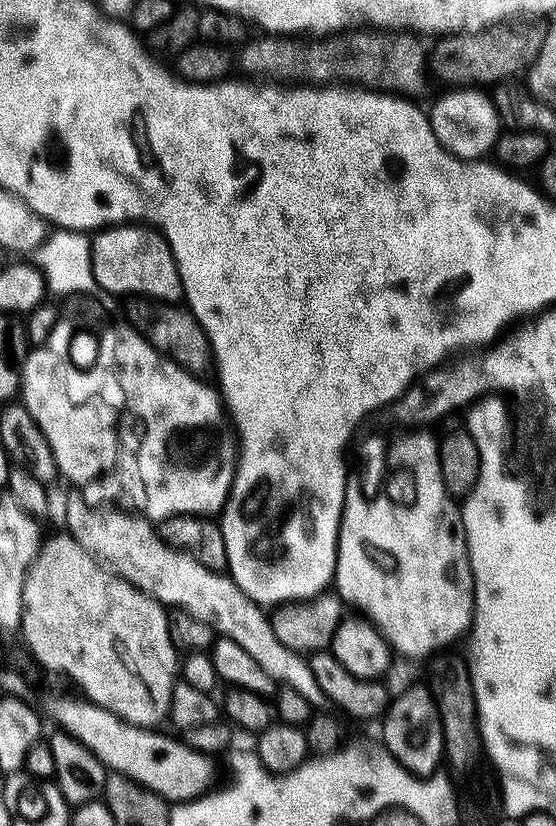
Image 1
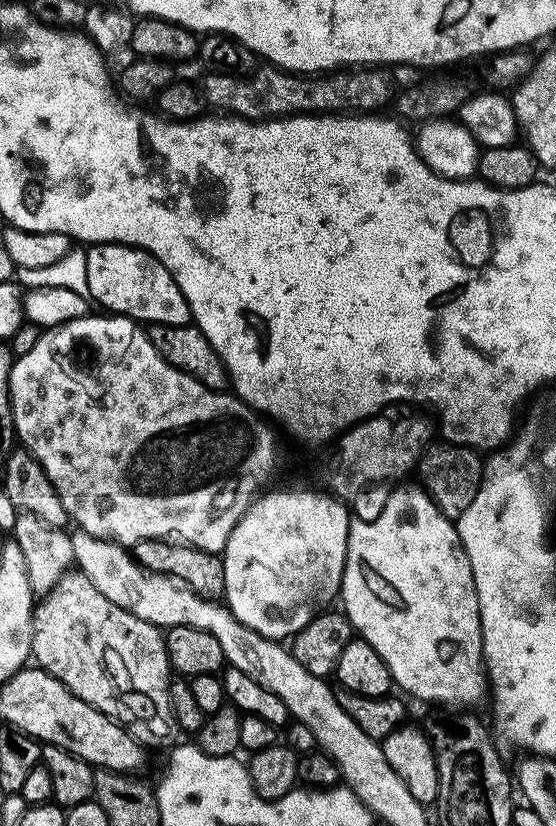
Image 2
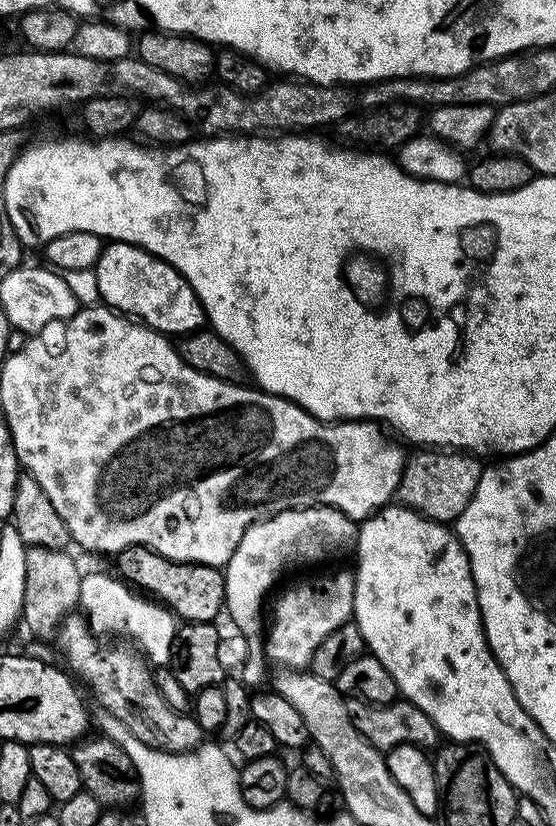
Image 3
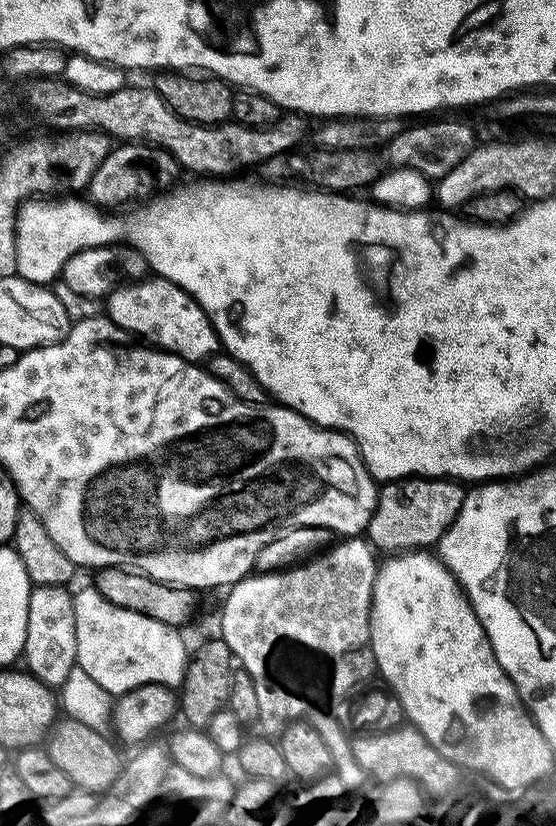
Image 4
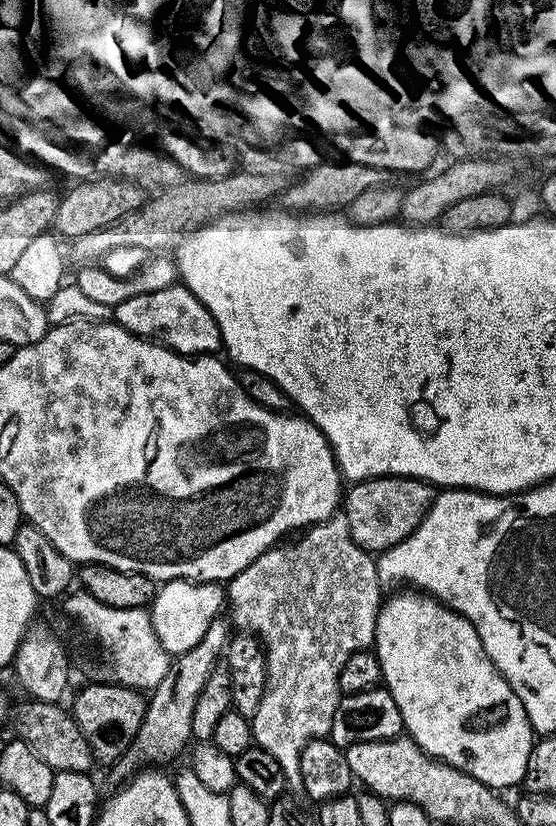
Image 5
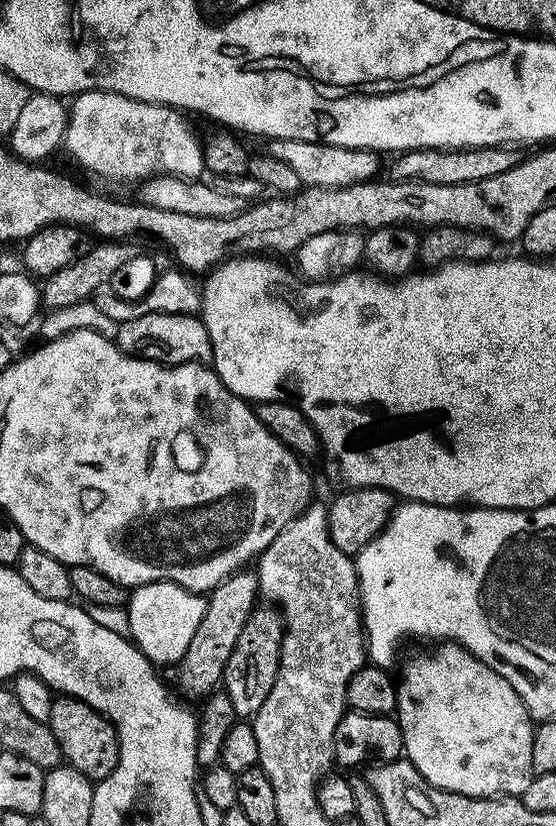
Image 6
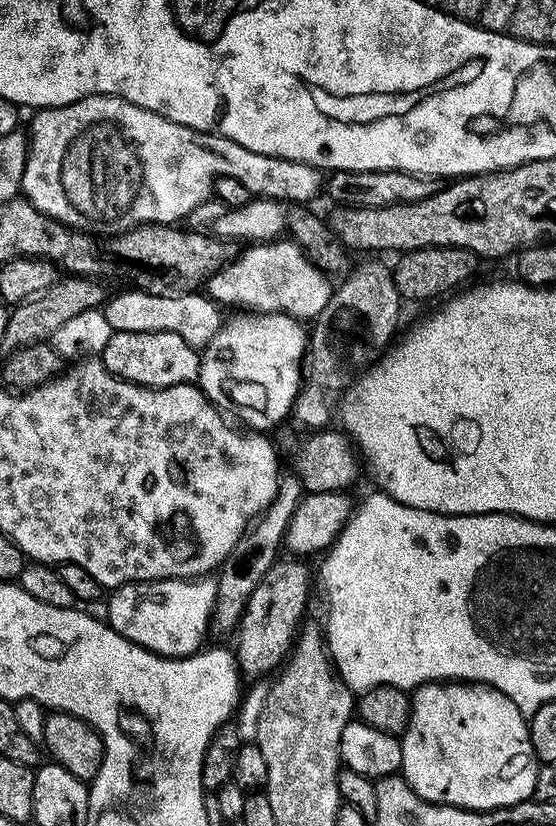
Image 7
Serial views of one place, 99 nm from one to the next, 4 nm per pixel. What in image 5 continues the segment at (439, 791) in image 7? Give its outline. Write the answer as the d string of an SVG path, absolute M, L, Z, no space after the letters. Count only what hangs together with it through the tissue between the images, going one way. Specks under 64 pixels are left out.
M416 590L404 591L408 592L400 592L397 596L390 597L389 600L387 597L381 603L380 613L376 619L376 642L374 645L374 651L380 663L383 687L387 688L388 693L394 698L394 702L398 702L398 710L402 714L402 722L404 723L404 732L428 756L432 756L435 760L441 760L443 764L449 764L466 774L470 774L475 780L482 782L490 789L505 790L504 788L512 788L515 784L517 787L523 781L528 769L528 759L532 753L534 743L532 723L518 698L518 694L514 694L510 682L506 682L506 678L494 666L494 662L490 662L490 658L482 646L482 638L478 638L478 630L474 630L474 626L465 616L458 615L447 604L441 604L435 596L421 594Z

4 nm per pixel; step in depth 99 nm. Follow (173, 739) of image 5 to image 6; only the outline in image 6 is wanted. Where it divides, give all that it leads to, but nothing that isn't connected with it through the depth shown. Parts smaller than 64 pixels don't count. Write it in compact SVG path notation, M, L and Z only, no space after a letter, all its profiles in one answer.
M240 570L221 580L220 584L209 593L206 614L202 616L186 654L176 666L178 684L184 693L194 698L198 696L202 698L219 685L226 662L238 641L244 622L248 620L257 605L259 590L260 583L256 574Z

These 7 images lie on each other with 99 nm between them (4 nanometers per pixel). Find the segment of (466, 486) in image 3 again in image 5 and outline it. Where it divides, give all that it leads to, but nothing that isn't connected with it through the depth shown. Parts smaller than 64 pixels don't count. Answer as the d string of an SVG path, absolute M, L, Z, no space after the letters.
M376 476L372 480L361 480L347 489L342 500L342 514L348 523L350 538L359 548L365 548L369 554L383 554L398 542L405 540L422 522L434 499L434 488L423 480L409 480L407 476Z

